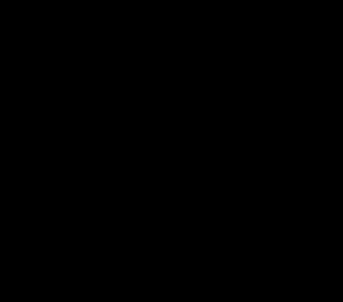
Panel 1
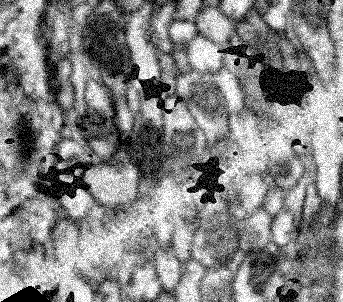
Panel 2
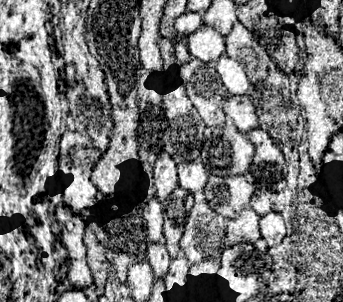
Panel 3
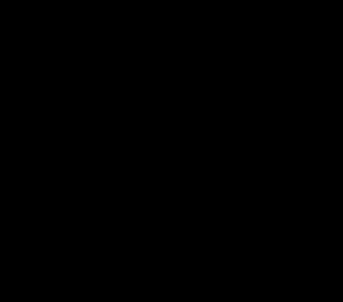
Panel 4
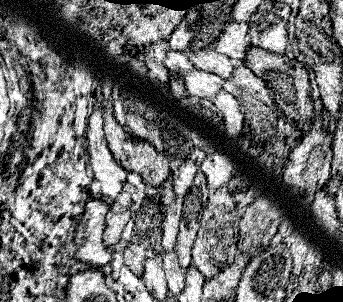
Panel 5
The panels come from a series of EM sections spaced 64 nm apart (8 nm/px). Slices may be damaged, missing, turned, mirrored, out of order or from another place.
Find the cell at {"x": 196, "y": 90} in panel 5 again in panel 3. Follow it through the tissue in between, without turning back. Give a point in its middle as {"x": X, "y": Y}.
{"x": 205, "y": 44}

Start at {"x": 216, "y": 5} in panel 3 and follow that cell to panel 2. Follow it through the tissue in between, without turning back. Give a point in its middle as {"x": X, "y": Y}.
{"x": 212, "y": 24}

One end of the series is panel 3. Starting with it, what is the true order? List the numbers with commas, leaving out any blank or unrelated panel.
3, 2, 5

